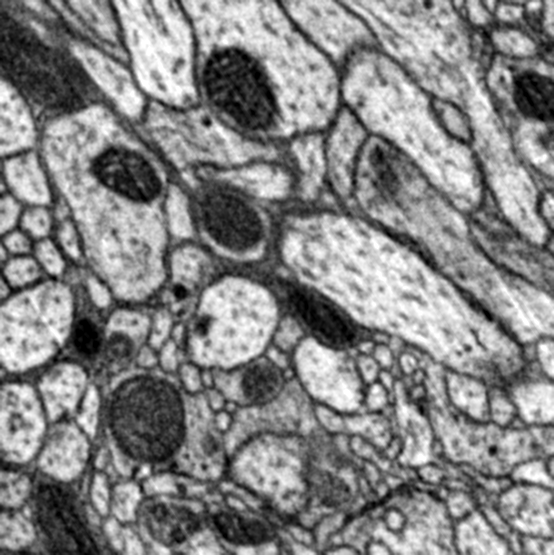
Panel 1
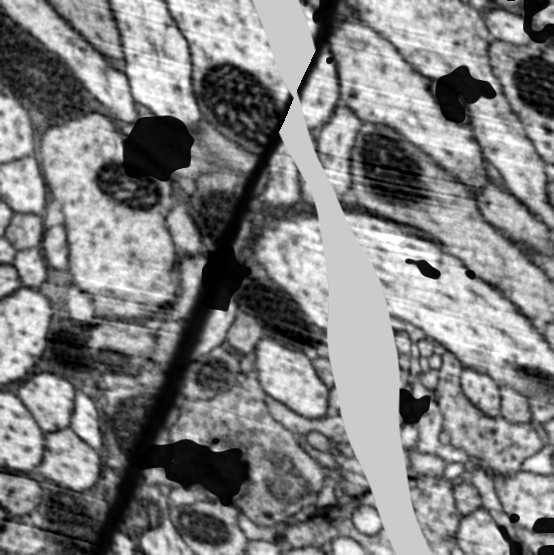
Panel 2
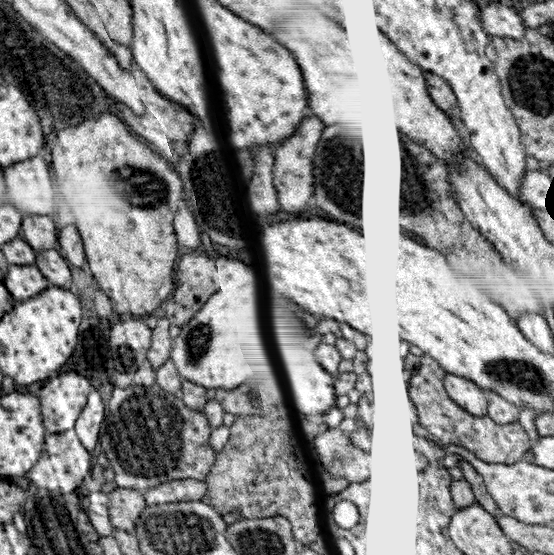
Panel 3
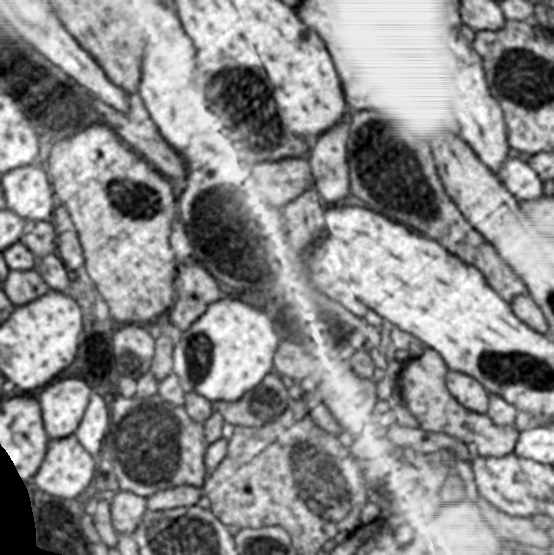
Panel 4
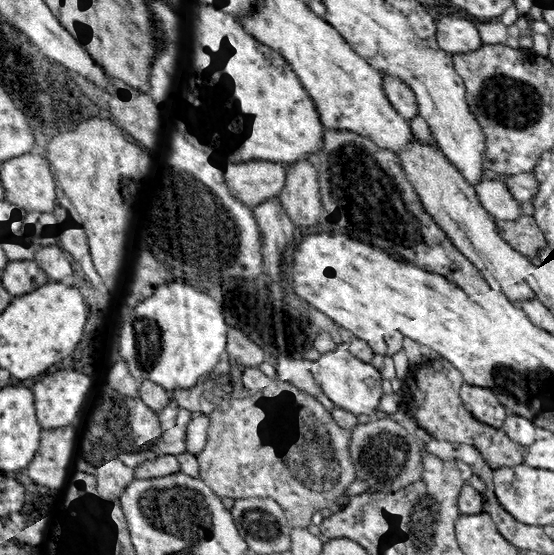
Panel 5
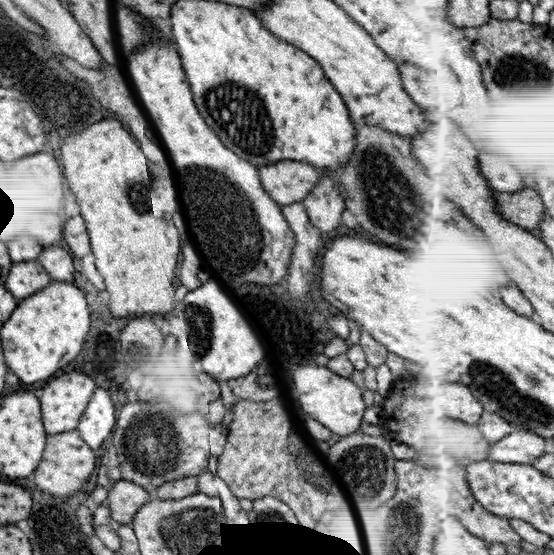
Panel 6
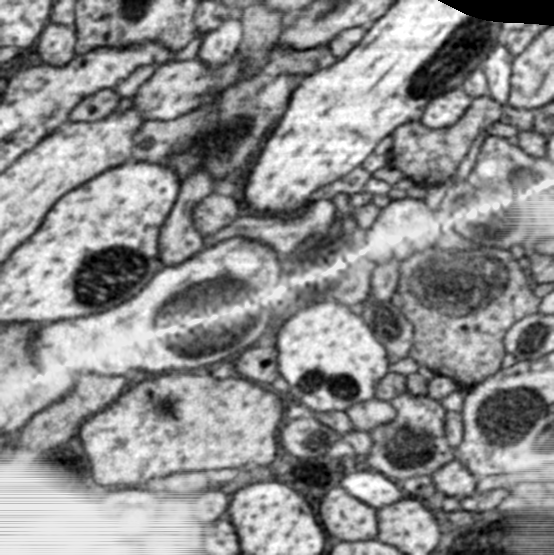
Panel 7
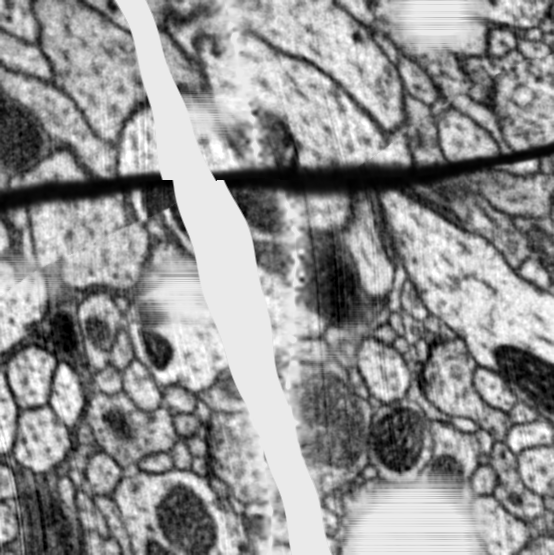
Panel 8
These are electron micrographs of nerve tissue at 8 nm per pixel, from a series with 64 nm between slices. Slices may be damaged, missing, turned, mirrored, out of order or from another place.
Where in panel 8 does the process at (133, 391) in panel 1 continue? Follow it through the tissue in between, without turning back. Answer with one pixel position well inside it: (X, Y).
(125, 432)

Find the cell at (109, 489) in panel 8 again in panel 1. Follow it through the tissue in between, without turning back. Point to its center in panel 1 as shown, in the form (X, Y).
(127, 495)

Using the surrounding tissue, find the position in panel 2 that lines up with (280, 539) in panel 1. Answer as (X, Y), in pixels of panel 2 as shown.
(234, 536)

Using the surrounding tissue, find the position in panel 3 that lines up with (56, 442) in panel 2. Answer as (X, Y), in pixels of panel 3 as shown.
(58, 446)

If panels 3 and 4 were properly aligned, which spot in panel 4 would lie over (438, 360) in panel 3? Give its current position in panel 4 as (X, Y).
(439, 352)

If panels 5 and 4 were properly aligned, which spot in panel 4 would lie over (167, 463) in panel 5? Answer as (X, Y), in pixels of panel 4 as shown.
(177, 492)

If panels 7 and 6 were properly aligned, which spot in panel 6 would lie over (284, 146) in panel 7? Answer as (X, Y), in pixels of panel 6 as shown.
(398, 271)

